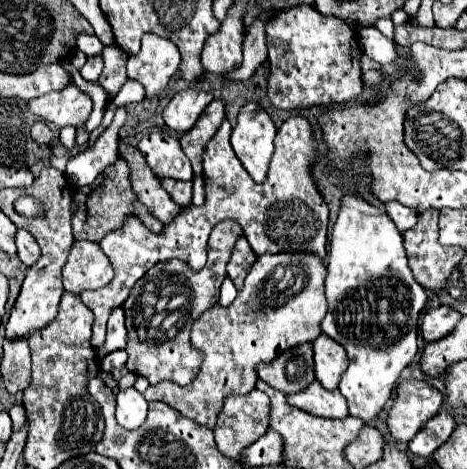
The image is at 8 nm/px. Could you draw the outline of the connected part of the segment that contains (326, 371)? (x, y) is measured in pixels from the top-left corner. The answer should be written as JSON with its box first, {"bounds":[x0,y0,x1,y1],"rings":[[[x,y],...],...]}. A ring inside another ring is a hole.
{"bounds":[312,334,348,390],"rings":[[[320,334],[314,340],[312,346],[314,346],[314,364],[316,364],[314,372],[316,372],[316,380],[326,390],[336,390],[340,376],[348,368],[346,350],[338,342],[328,338],[326,334]]]}

